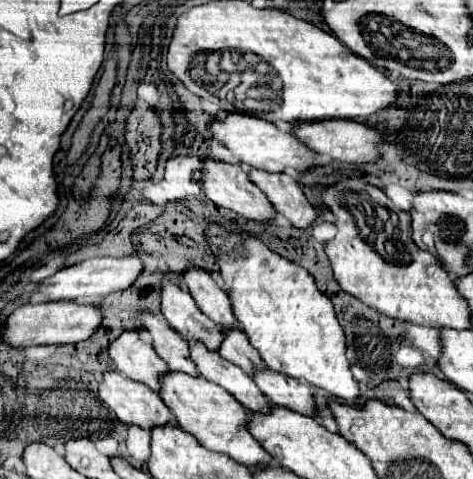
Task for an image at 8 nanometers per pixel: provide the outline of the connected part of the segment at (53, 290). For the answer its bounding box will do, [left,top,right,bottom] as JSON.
[37,257,143,301]

